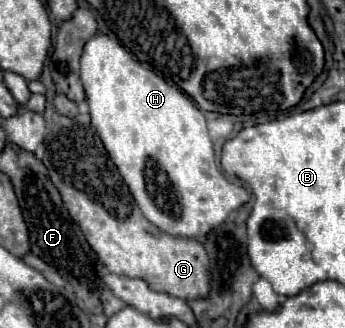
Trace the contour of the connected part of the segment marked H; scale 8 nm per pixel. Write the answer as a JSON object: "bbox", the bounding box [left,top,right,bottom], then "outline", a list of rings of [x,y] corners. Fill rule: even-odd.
{"bbox":[81,34,249,238],"outline":[[[95,34],[95,36],[85,44],[85,50],[83,50],[83,56],[81,56],[81,82],[83,82],[85,94],[87,94],[87,102],[89,102],[91,126],[97,130],[99,138],[103,140],[105,150],[109,152],[113,164],[117,166],[119,174],[123,176],[125,184],[129,186],[129,192],[131,192],[131,196],[135,198],[135,202],[139,204],[141,212],[143,212],[145,218],[147,218],[149,222],[153,222],[161,232],[167,232],[167,234],[171,234],[171,236],[187,236],[187,238],[205,236],[211,228],[217,228],[219,224],[223,224],[225,218],[227,218],[233,210],[237,210],[241,204],[245,204],[245,202],[249,200],[249,192],[247,192],[243,186],[239,186],[239,184],[235,184],[235,182],[227,182],[227,178],[221,174],[220,164],[217,162],[217,155],[220,154],[221,150],[218,150],[217,138],[213,138],[213,132],[211,132],[211,126],[213,126],[213,122],[217,122],[217,120],[209,120],[211,116],[213,116],[213,118],[227,118],[227,116],[229,116],[229,118],[233,119],[238,119],[238,117],[199,110],[199,108],[195,106],[195,102],[193,102],[189,96],[185,96],[185,93],[180,88],[177,88],[176,85],[169,82],[162,75],[157,74],[148,64],[139,62],[129,50],[125,50],[125,48],[121,46],[120,41],[113,35]]]}

